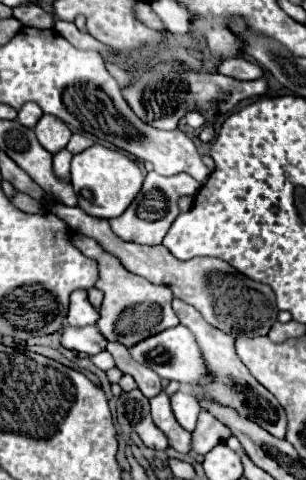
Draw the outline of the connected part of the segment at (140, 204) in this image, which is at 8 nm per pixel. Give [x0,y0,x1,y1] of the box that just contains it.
[110,173,200,245]

